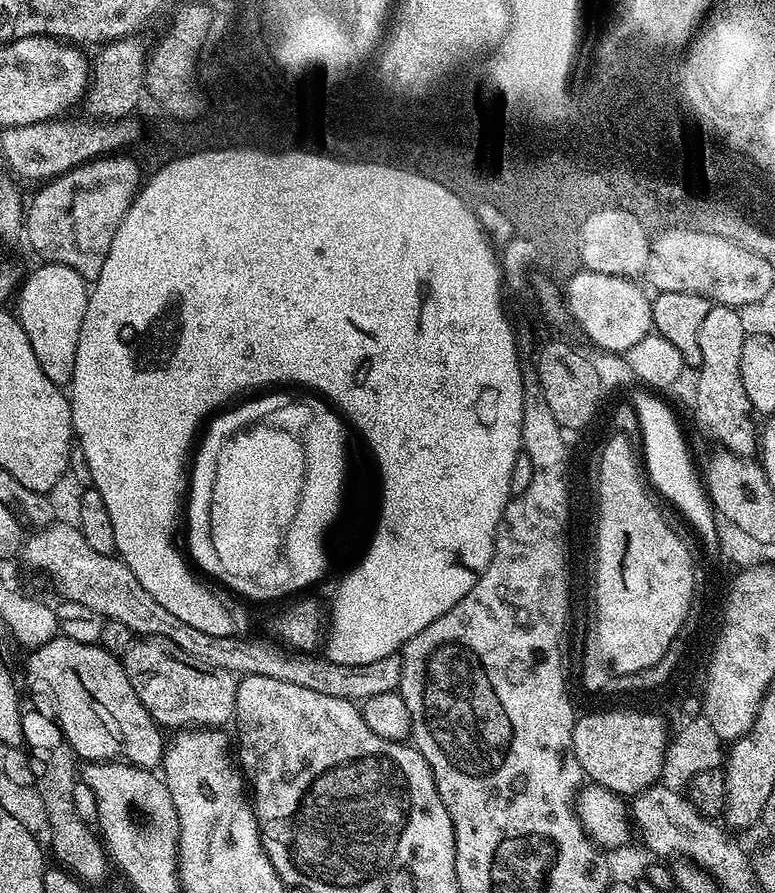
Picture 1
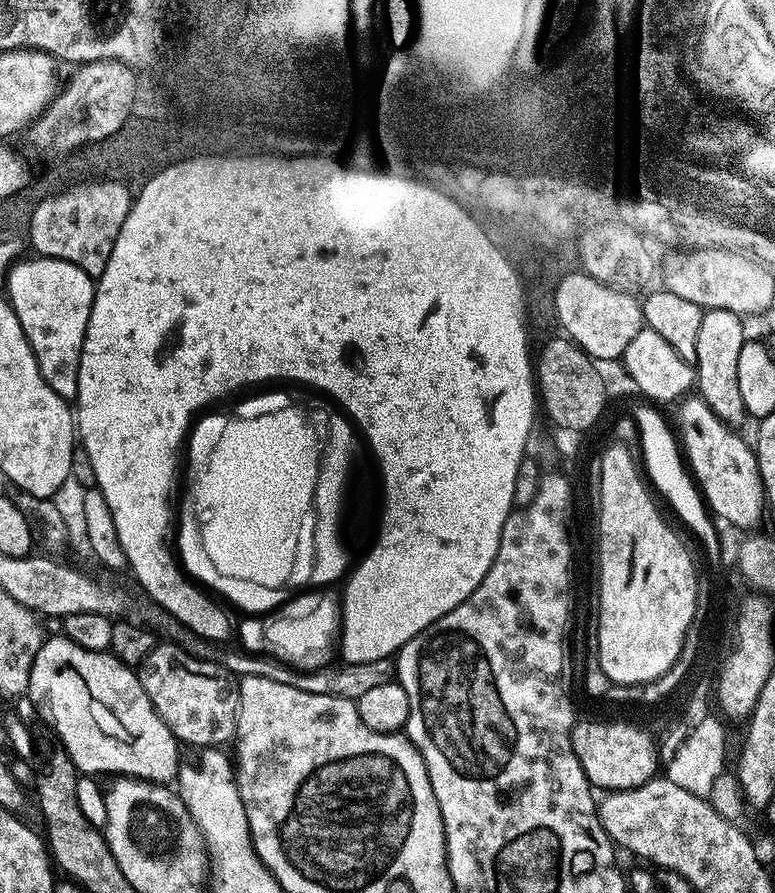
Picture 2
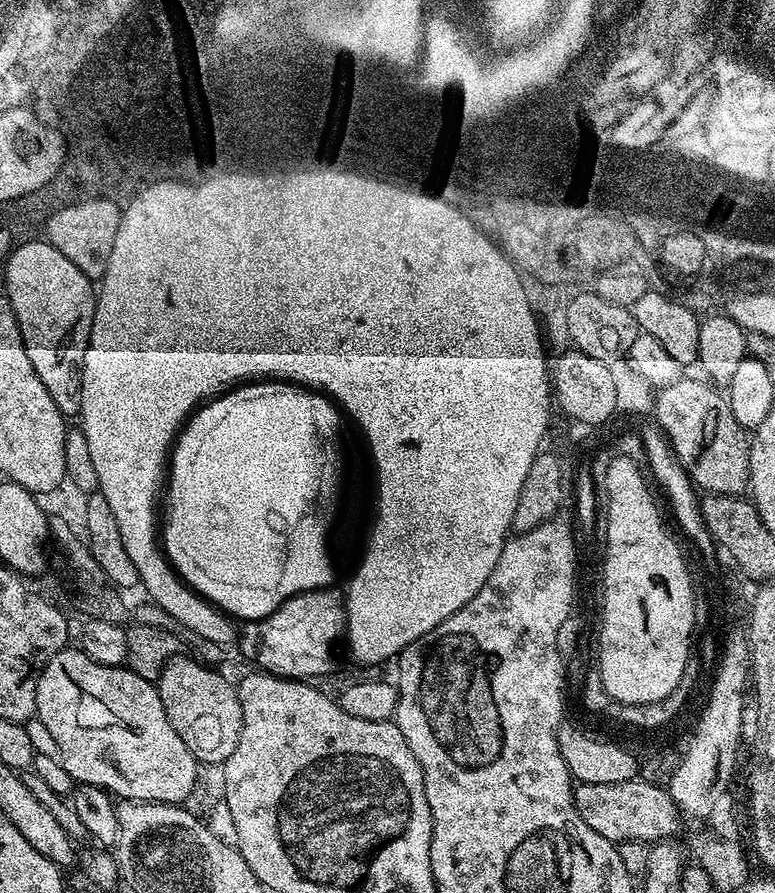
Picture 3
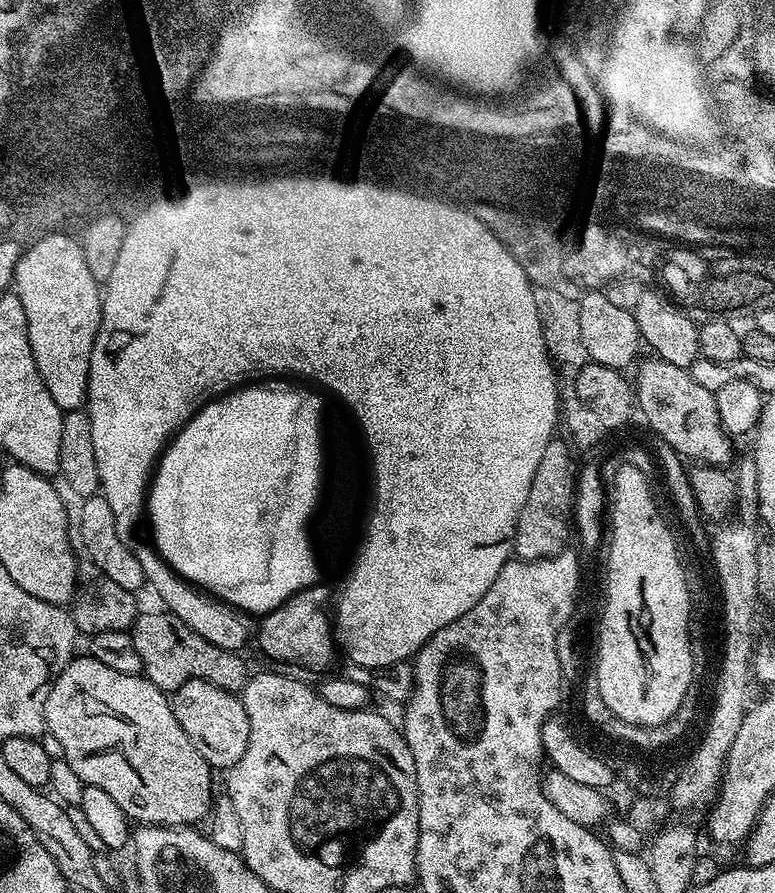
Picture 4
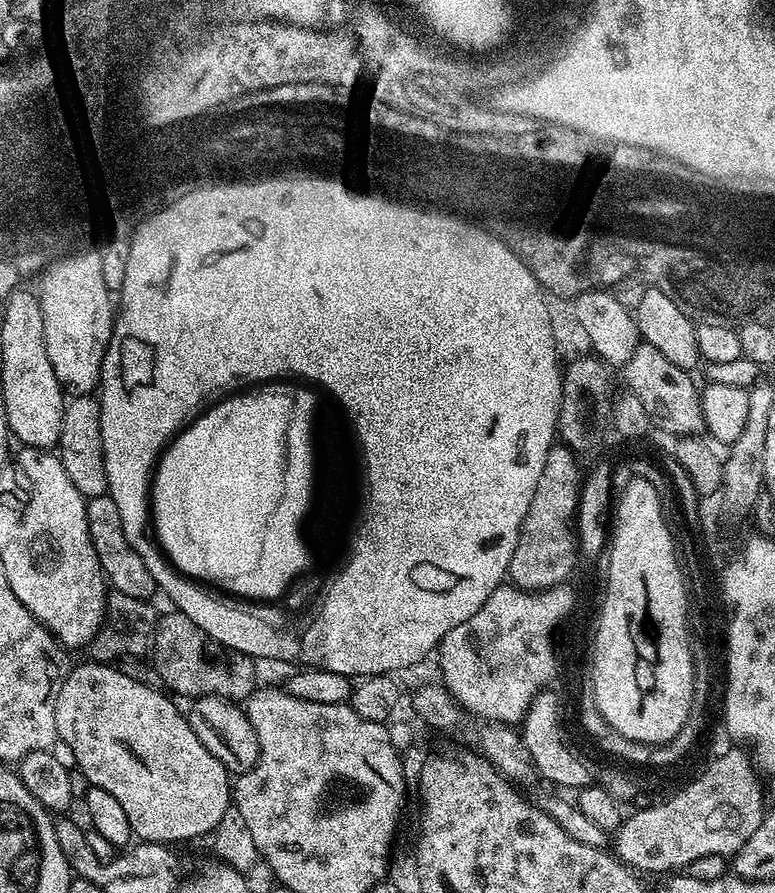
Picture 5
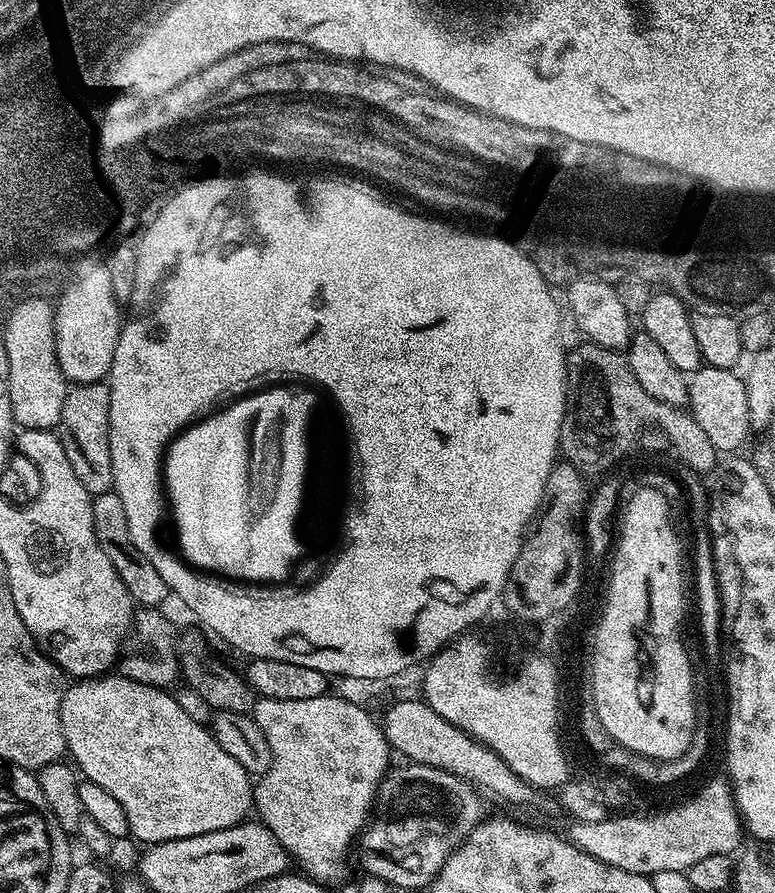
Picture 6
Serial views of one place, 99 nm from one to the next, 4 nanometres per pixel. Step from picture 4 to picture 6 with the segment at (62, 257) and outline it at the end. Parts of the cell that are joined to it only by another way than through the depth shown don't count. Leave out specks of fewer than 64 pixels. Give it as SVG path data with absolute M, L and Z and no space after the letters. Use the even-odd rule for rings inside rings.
M107 267L92 268L68 282L55 301L56 357L69 385L98 384L107 377L114 362L114 346L122 327L121 305L114 298Z

